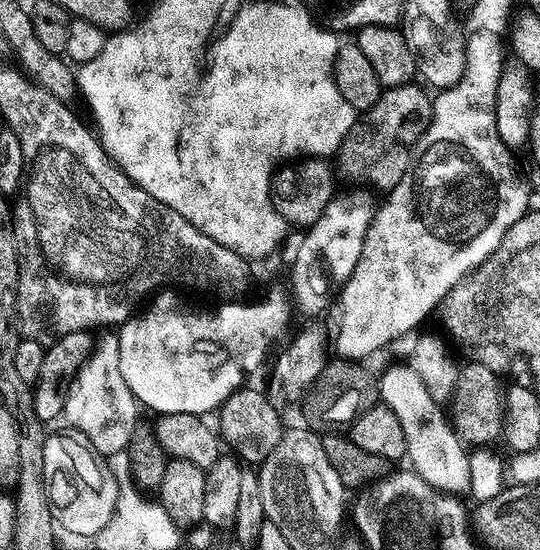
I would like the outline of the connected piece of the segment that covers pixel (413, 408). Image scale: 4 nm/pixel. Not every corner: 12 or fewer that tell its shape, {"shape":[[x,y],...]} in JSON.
{"shape":[[388,367],[383,406],[406,433],[411,470],[453,497],[469,452],[416,368]]}

